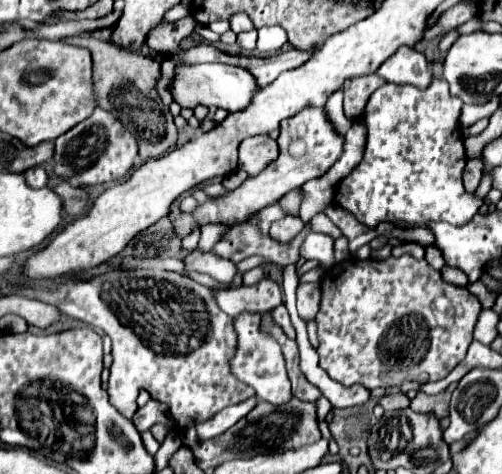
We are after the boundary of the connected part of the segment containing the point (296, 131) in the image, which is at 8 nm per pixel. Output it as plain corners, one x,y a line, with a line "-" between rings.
305,107
301,113
289,117
287,121
281,121
279,137
277,137
279,157
271,165
267,165
257,177
245,179
237,189
227,191
215,199
209,199
207,203
197,205
191,213
181,213
173,223
177,237
183,239
195,227
205,227
209,223
233,225
233,223
251,219
257,211
277,203
289,191
299,189
309,179
315,179
327,173
329,167
341,157
343,143
345,143
345,137
335,131
333,123
327,119
321,107

